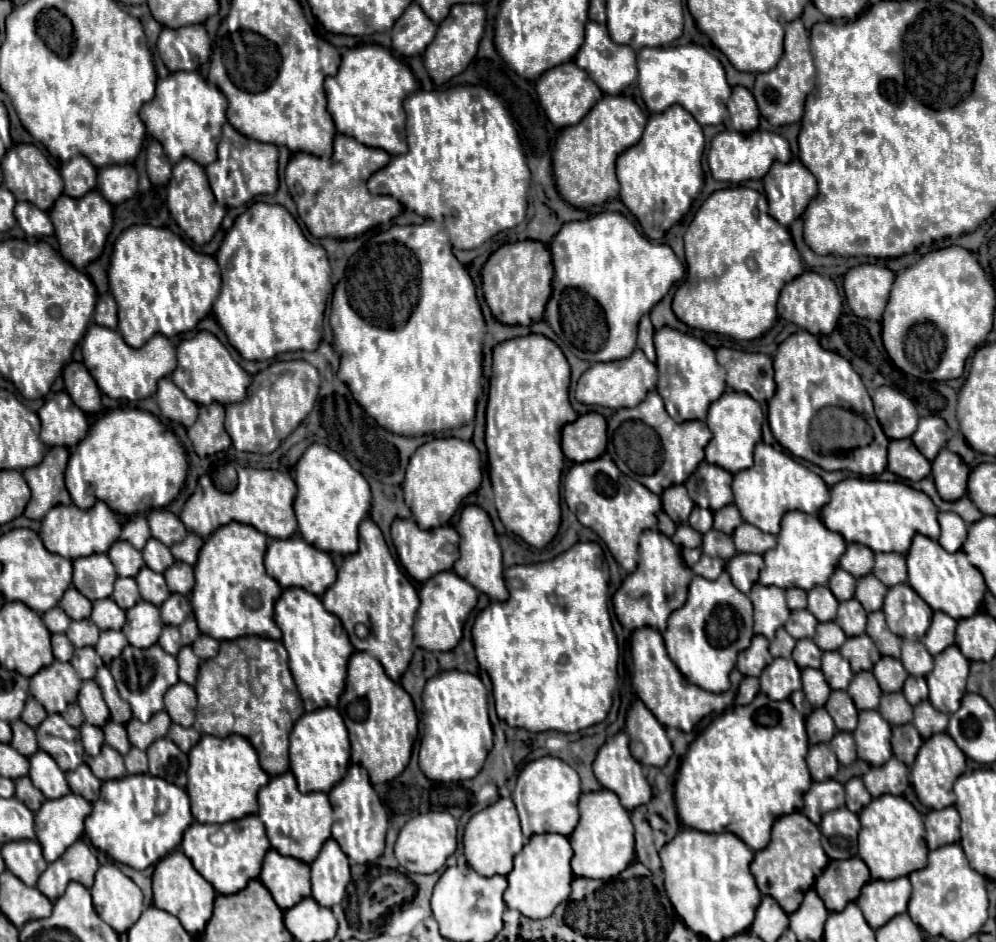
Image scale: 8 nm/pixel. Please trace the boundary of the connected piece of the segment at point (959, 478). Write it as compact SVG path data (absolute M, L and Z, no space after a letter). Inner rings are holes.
M940 450L936 460L932 462L932 476L936 482L936 490L942 500L954 502L966 494L966 482L968 482L970 466L964 464L964 460L950 452Z

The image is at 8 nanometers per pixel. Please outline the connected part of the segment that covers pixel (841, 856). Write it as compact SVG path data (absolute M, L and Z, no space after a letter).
M846 806L828 812L820 824L822 848L832 860L848 860L858 854L858 814Z

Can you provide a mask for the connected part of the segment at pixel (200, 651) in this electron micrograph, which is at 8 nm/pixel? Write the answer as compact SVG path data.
M200 636L200 638L192 644L192 650L196 652L196 656L198 656L200 660L210 660L212 656L216 656L218 646L220 646L218 640L214 640L214 638L210 638L210 636Z

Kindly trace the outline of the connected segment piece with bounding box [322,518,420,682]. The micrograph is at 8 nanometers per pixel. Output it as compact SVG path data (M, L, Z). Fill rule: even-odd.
M370 518L360 524L358 552L344 558L338 570L338 580L326 590L322 604L328 608L328 612L342 620L356 650L368 652L380 660L394 682L402 678L412 660L413 625L420 602L414 586L400 572L396 560L392 558L380 528ZM358 622L366 624L370 630L370 636L366 640L360 640L354 634L354 626Z

